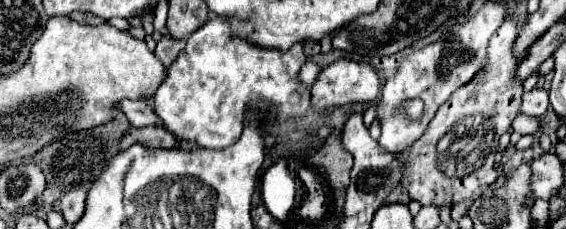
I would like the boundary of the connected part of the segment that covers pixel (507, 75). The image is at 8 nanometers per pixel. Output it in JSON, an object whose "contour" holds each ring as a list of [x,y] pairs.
{"contour":[[[509,16],[489,42],[489,66],[485,66],[485,70],[481,70],[481,74],[477,74],[469,86],[461,86],[461,90],[457,90],[453,98],[449,98],[449,102],[437,110],[435,118],[429,122],[417,142],[397,154],[405,166],[401,184],[409,196],[423,206],[453,206],[497,180],[497,172],[493,168],[497,144],[499,138],[511,128],[513,118],[519,114],[523,92],[521,82],[515,80],[515,38],[517,22],[513,16]]]}

